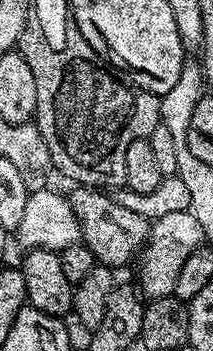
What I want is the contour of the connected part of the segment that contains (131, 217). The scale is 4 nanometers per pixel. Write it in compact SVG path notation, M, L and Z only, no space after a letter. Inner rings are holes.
M94 187L72 189L75 190L69 193L69 200L73 207L73 215L77 215L79 220L81 241L89 247L89 251L93 251L96 262L115 271L119 271L122 265L127 265L130 261L132 264L137 250L151 234L152 222L137 215L137 211L128 211L126 207L121 207L115 201L114 196Z

